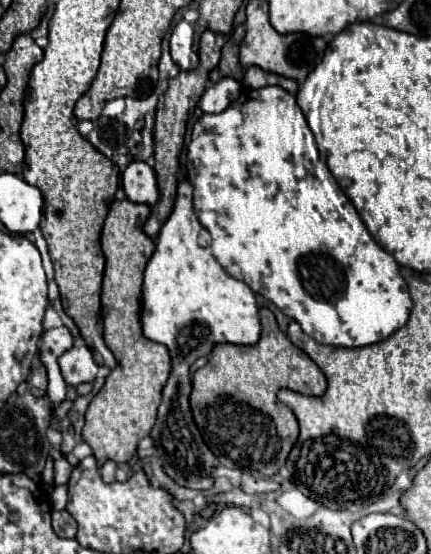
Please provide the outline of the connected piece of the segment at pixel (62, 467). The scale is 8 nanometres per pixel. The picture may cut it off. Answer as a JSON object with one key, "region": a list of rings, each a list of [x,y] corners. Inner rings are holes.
{"region":[[[60,457],[60,459],[54,461],[54,485],[64,485],[64,483],[68,483],[70,473],[72,473],[72,467],[70,467],[70,463],[66,461],[66,457]]]}

